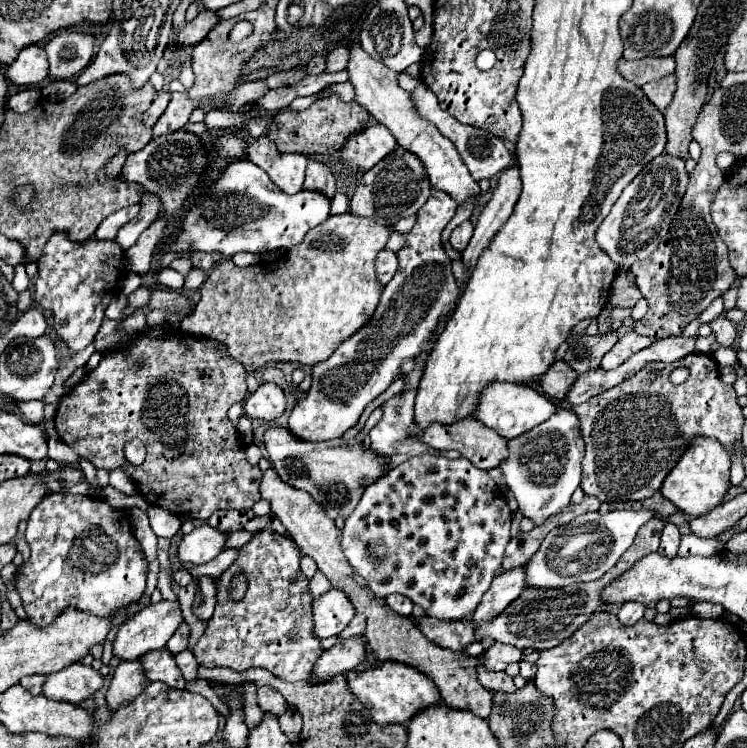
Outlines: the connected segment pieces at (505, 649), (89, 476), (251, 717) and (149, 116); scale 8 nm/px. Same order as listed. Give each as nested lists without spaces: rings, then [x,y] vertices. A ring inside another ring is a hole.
[[[495,643],[493,647],[489,647],[483,655],[483,667],[487,671],[505,671],[505,667],[509,663],[517,663],[523,659],[521,649],[517,647],[509,647],[503,643]]]
[[[83,457],[80,458],[79,465],[81,465],[83,473],[85,473],[87,485],[91,487],[91,495],[95,495],[95,491],[97,491],[97,487],[99,487],[99,483],[97,483],[97,469],[95,469],[89,461],[85,461],[85,458]]]
[[[241,683],[241,689],[245,691],[243,693],[245,695],[245,723],[249,729],[253,729],[253,727],[257,727],[257,723],[261,723],[261,715],[263,715],[255,701],[257,687],[253,683]]]
[[[161,91],[161,93],[155,97],[155,103],[153,103],[153,105],[145,111],[145,115],[143,115],[147,127],[153,127],[153,125],[157,123],[157,119],[159,119],[159,117],[163,115],[163,111],[167,109],[169,99],[171,99],[171,93],[167,93],[167,91]]]

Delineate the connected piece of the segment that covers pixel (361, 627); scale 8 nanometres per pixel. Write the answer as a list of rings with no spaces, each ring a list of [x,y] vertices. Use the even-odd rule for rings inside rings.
[[[355,615],[353,621],[345,627],[345,631],[339,635],[339,641],[345,641],[345,639],[351,639],[351,637],[361,637],[365,633],[365,617],[363,615]]]

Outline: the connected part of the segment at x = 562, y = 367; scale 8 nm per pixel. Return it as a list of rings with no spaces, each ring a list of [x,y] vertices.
[[[557,361],[551,365],[551,369],[541,377],[541,387],[549,399],[555,399],[557,403],[565,401],[565,395],[569,393],[569,387],[573,387],[577,379],[577,373],[571,371],[569,365],[563,361]]]

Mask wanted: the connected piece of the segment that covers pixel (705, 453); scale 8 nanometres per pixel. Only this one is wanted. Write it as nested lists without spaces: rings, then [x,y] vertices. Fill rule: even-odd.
[[[699,437],[693,441],[693,445],[685,451],[685,455],[667,475],[661,493],[665,499],[669,499],[677,509],[687,513],[689,517],[701,517],[723,503],[723,497],[731,487],[729,469],[731,469],[731,459],[721,447],[721,443],[717,443],[717,439]]]

